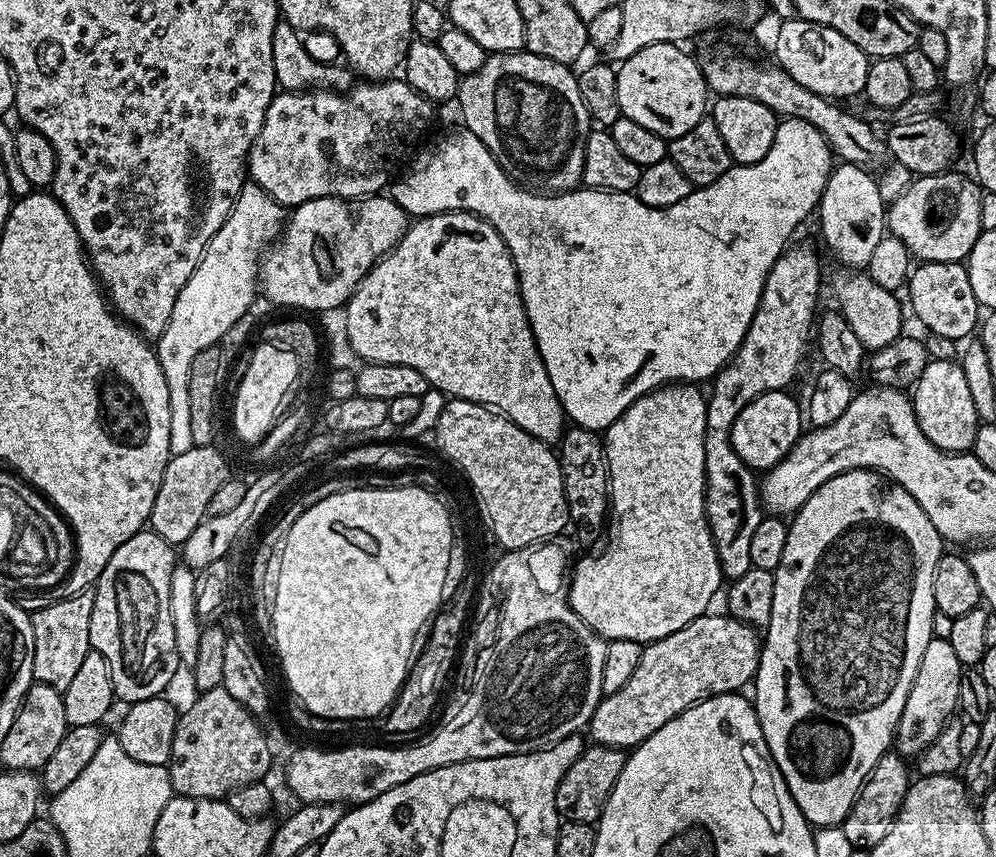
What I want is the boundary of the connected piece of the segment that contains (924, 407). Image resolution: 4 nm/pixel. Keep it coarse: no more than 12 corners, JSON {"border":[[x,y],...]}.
{"border":[[929,359],[910,399],[922,434],[971,453],[978,421],[956,360]]}

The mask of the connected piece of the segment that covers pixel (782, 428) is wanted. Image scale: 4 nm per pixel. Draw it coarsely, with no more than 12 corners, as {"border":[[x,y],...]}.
{"border":[[790,393],[758,394],[730,442],[747,468],[774,467],[806,420]]}

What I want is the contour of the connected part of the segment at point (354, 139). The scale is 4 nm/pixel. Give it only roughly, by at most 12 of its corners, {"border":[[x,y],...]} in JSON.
{"border":[[281,91],[248,152],[285,206],[383,193],[433,101]]}

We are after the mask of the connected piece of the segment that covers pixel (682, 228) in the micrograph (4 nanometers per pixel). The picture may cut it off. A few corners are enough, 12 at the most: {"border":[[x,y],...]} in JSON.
{"border":[[473,132],[395,177],[506,242],[565,417],[711,381],[834,169],[757,164],[651,208],[541,194]]}

